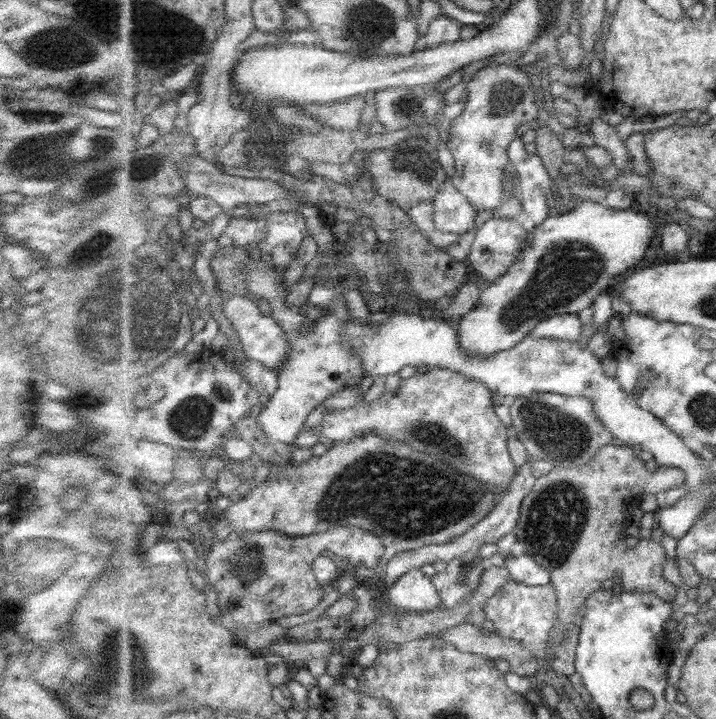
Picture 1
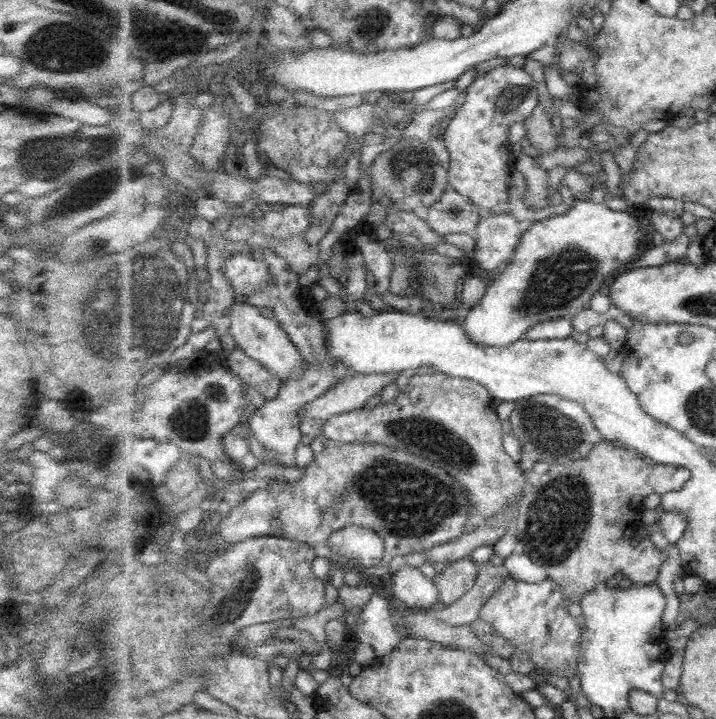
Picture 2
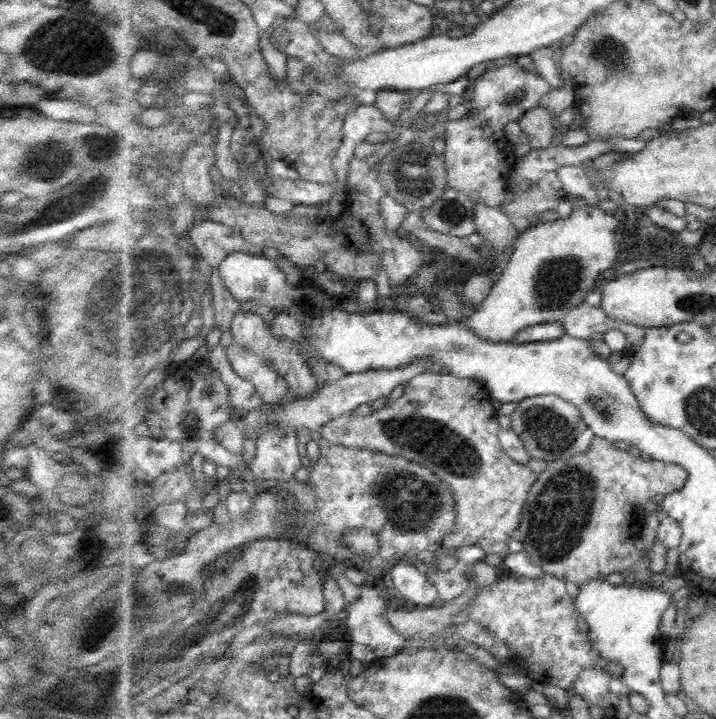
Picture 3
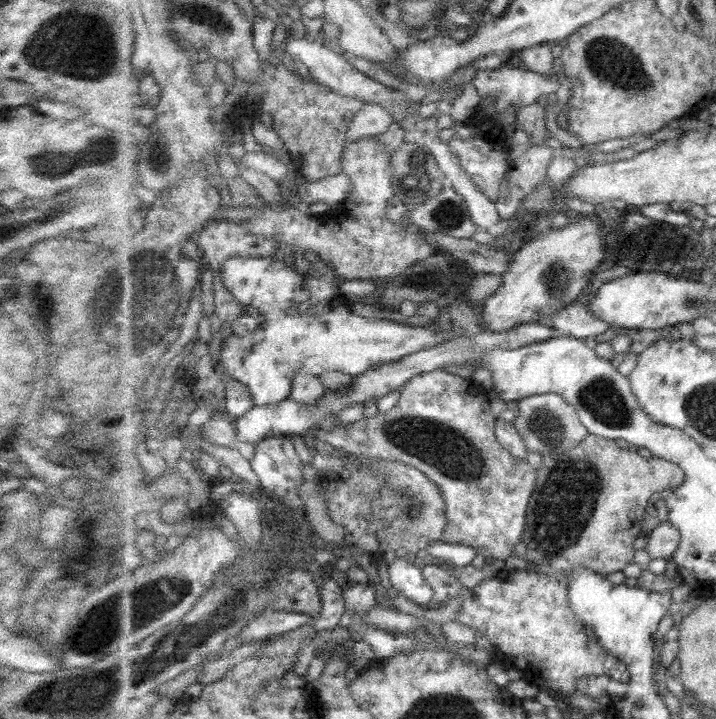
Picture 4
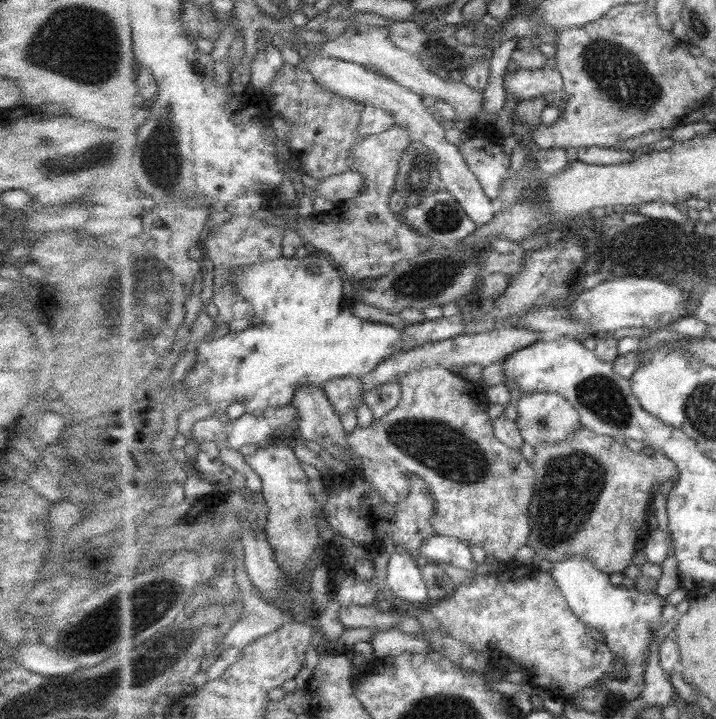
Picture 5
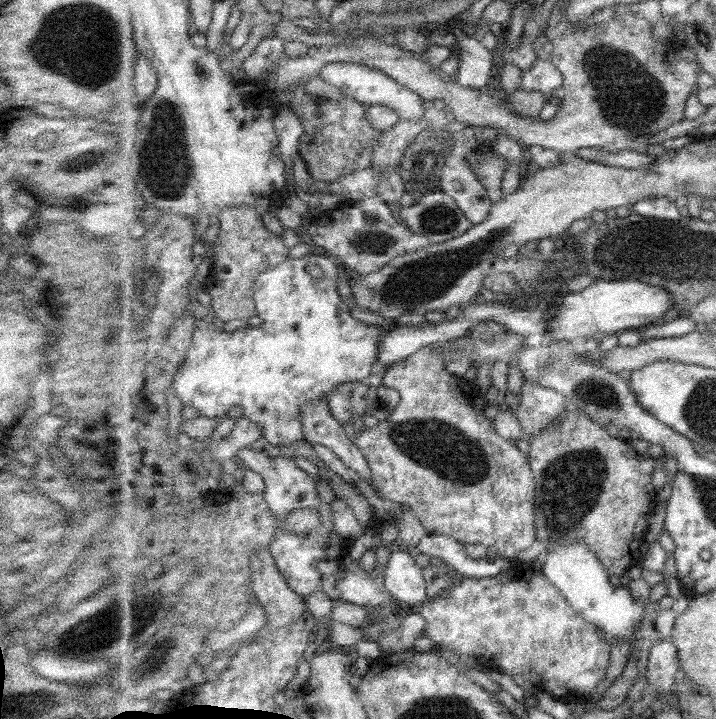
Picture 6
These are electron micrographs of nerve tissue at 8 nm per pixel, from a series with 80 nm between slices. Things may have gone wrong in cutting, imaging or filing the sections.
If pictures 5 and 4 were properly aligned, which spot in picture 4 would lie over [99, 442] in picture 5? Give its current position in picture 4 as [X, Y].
[99, 442]

